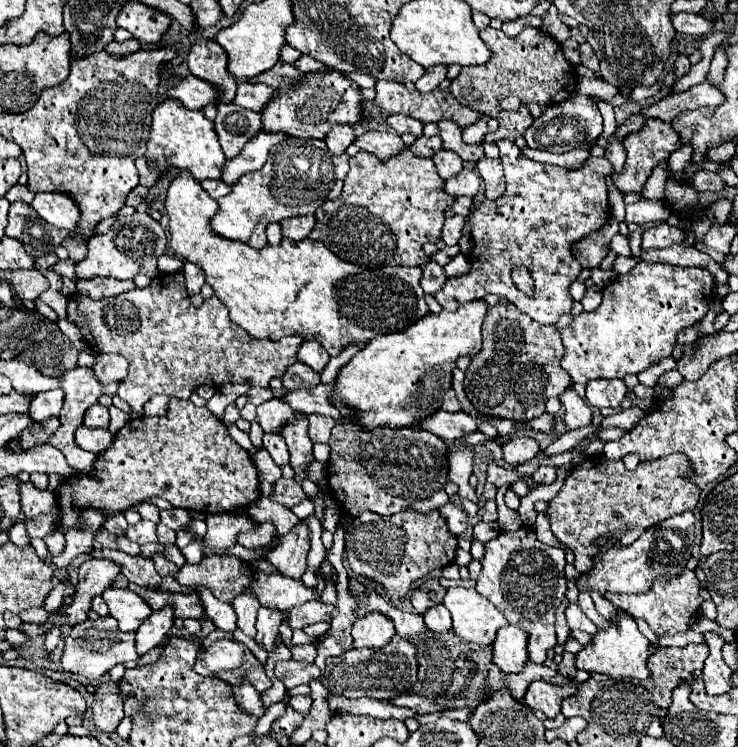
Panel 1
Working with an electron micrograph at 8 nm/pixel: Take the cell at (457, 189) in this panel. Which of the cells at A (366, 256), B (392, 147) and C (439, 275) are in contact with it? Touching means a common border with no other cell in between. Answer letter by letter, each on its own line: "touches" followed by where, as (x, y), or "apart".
A: touches (447, 192)
B: apart
C: apart

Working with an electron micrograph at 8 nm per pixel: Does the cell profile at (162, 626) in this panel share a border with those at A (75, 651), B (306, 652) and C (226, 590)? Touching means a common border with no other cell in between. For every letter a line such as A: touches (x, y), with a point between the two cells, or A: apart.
A: touches (135, 646)
B: apart
C: apart

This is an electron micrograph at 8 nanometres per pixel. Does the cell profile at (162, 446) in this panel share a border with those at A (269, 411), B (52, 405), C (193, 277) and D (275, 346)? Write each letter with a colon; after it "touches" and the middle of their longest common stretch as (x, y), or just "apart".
A: apart
B: apart
C: apart
D: touches (179, 398)

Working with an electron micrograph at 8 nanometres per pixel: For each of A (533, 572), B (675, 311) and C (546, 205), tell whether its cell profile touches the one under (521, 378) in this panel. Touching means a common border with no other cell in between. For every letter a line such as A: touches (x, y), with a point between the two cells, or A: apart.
A: apart
B: touches (561, 357)
C: touches (527, 313)

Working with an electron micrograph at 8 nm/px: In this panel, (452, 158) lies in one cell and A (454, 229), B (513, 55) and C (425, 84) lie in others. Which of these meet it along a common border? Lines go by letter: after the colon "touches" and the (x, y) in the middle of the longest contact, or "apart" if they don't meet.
A: apart
B: apart
C: apart

